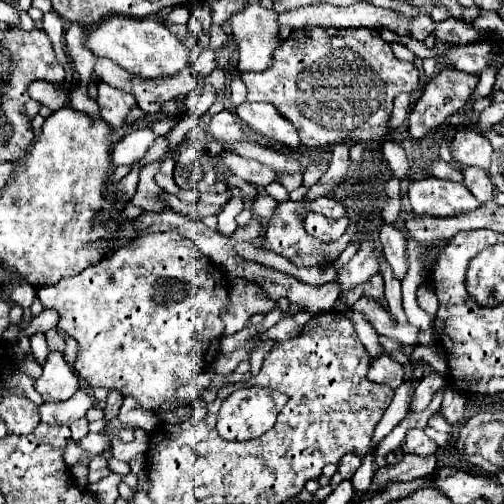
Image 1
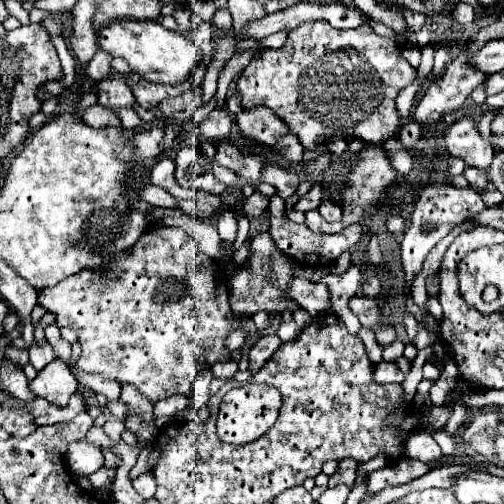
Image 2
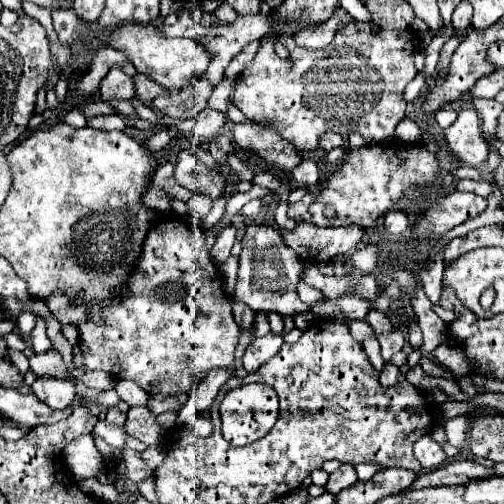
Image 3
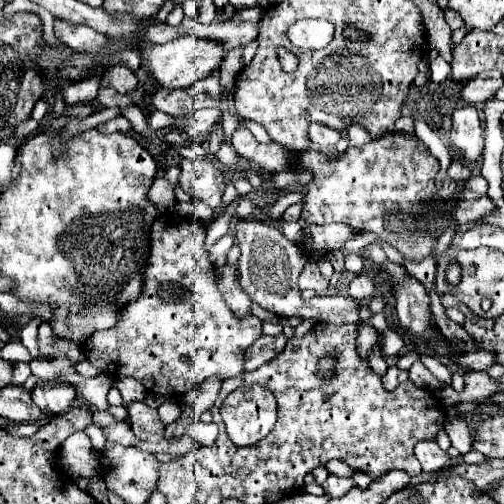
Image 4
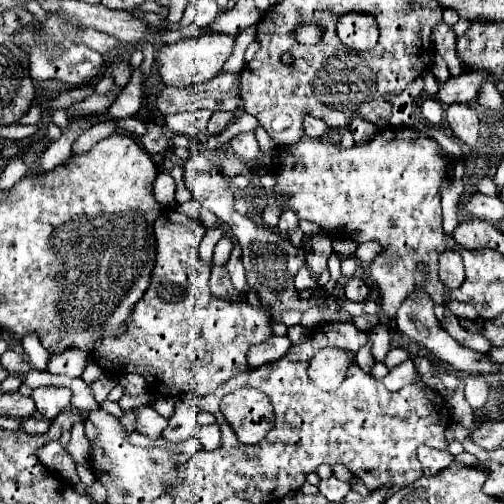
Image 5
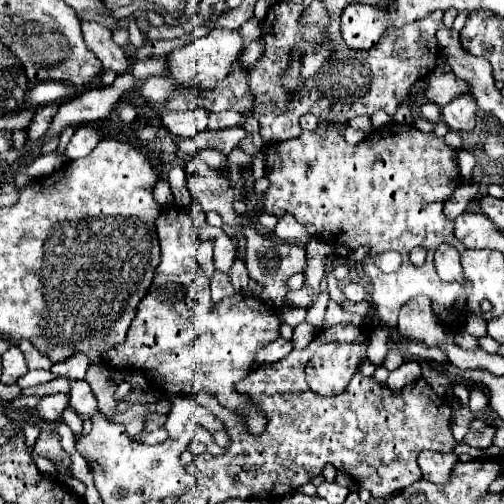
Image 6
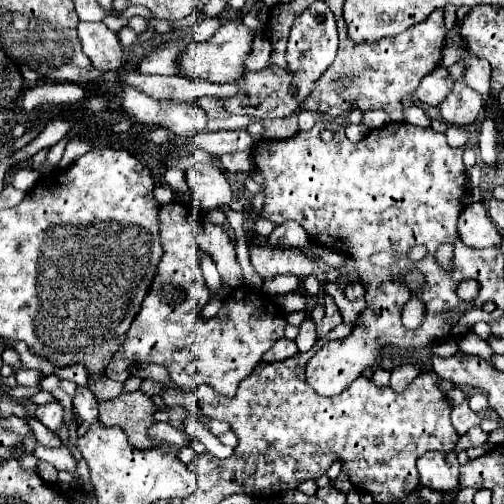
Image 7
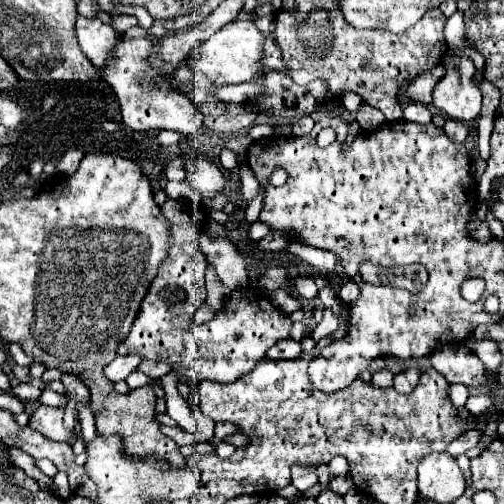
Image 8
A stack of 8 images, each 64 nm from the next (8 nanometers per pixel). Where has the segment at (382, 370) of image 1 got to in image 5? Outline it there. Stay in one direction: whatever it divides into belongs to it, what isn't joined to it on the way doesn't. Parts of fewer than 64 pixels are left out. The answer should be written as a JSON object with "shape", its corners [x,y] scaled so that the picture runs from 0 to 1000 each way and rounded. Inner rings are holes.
{"shape":[[[806,714],[806,718],[798,718],[794,726],[782,726],[782,730],[774,730],[774,738],[770,738],[770,746],[762,750],[762,766],[770,770],[770,774],[778,774],[778,778],[786,778],[786,774],[794,774],[802,762],[813,762],[825,746],[825,738],[821,738],[825,730],[821,730],[821,718],[817,714]]]}

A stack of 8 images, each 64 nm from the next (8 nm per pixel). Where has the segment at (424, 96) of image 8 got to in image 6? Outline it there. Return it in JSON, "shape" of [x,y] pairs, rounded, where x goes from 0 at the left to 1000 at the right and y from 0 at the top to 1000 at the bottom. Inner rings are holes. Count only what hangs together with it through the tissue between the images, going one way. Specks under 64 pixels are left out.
{"shape":[[[861,139],[849,155],[845,155],[845,179],[841,179],[845,194],[853,202],[865,202],[869,210],[881,210],[889,206],[893,198],[901,198],[905,190],[917,190],[917,187],[933,187],[933,171],[905,155],[893,143],[873,143],[873,139]]]}

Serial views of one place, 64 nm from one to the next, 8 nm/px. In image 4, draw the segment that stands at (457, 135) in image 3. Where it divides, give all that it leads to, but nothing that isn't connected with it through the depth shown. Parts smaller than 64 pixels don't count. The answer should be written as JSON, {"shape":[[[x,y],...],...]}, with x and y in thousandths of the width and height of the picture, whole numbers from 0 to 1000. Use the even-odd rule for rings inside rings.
{"shape":[[[917,210],[897,222],[897,286],[921,306],[929,321],[944,321],[960,298],[960,262],[944,214]]]}

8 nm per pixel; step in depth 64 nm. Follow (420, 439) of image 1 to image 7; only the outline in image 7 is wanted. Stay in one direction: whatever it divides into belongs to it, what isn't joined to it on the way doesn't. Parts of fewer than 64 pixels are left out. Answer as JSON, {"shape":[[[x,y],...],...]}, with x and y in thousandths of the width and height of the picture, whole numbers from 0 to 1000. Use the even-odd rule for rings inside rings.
{"shape":[[[845,897],[829,913],[833,960],[869,976],[893,976],[909,964],[909,909],[905,897]]]}

